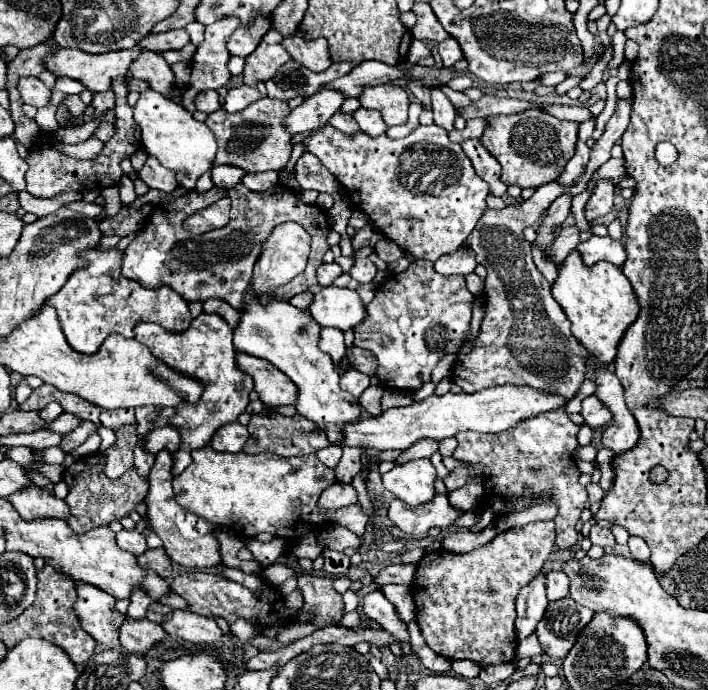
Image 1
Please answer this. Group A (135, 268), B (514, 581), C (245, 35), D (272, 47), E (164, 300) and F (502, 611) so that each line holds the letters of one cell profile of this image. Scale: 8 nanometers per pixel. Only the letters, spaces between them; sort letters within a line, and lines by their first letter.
A
B F
C
D
E

